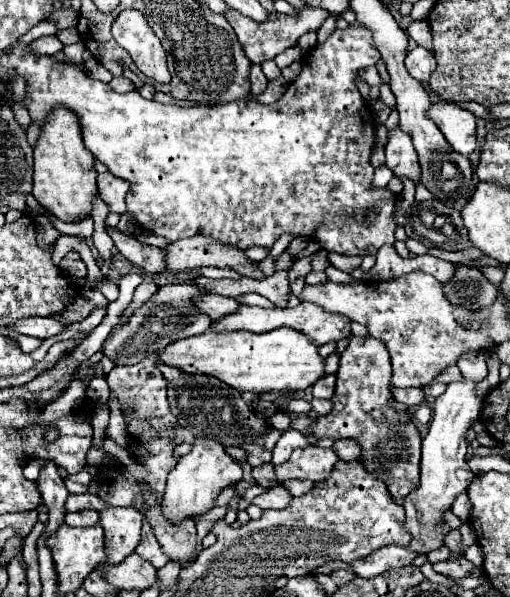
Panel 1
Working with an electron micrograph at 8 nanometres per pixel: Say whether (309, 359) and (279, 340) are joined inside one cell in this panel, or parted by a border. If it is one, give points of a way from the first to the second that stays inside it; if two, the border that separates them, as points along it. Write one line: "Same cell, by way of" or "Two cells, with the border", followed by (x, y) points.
Same cell, by way of (294, 347)

